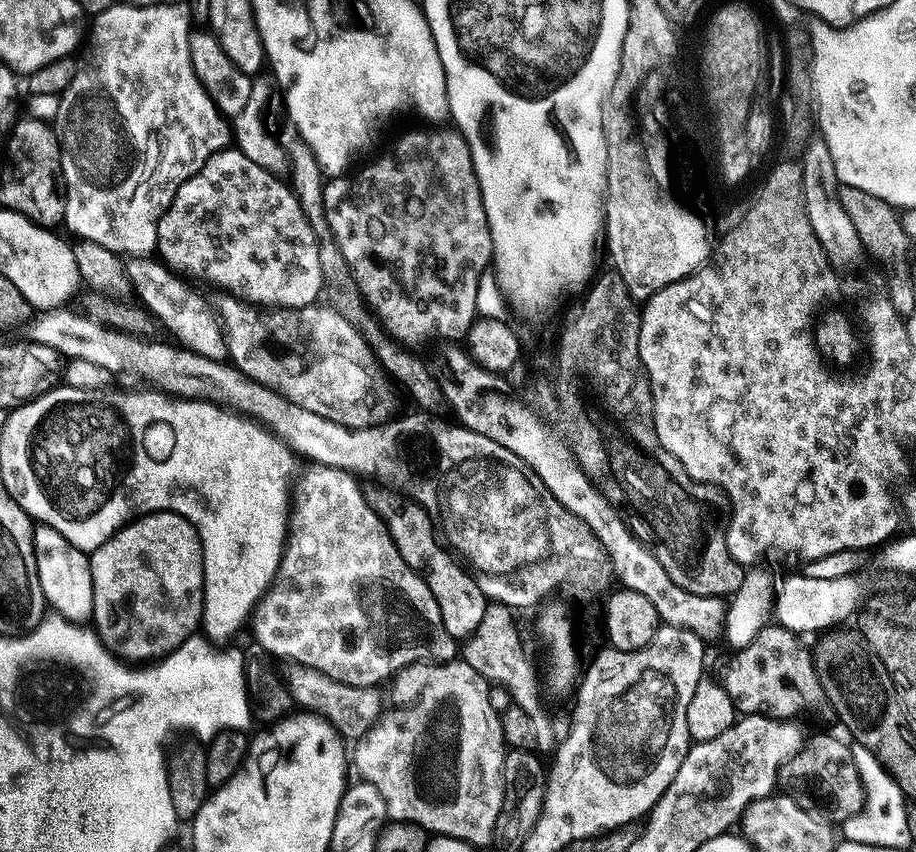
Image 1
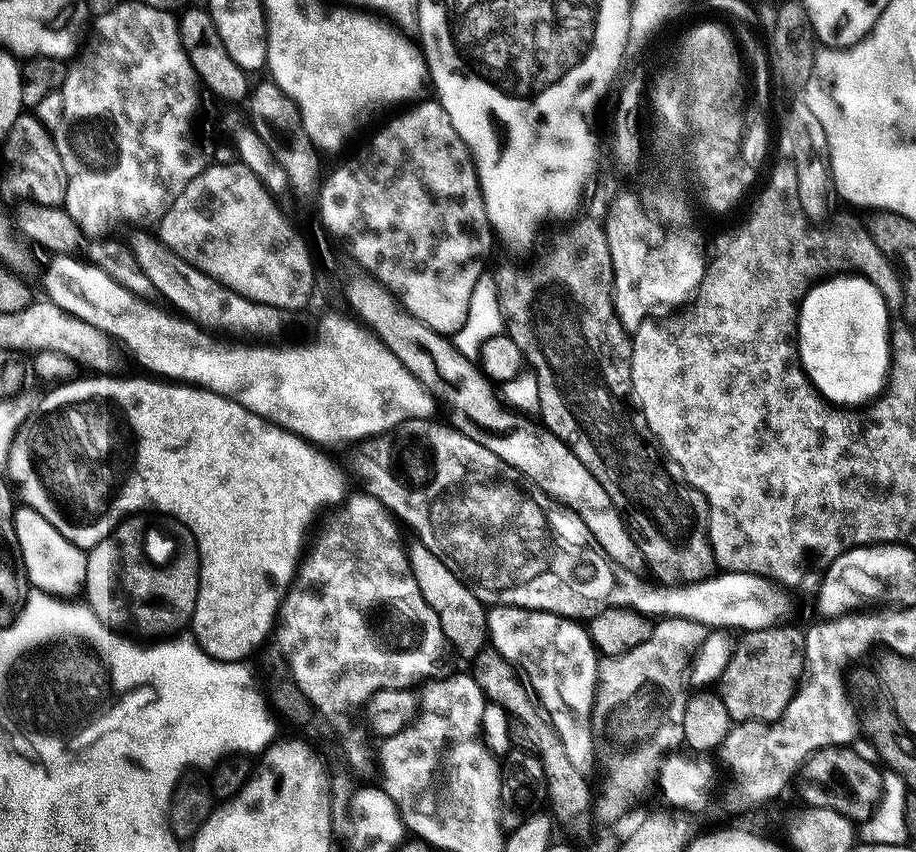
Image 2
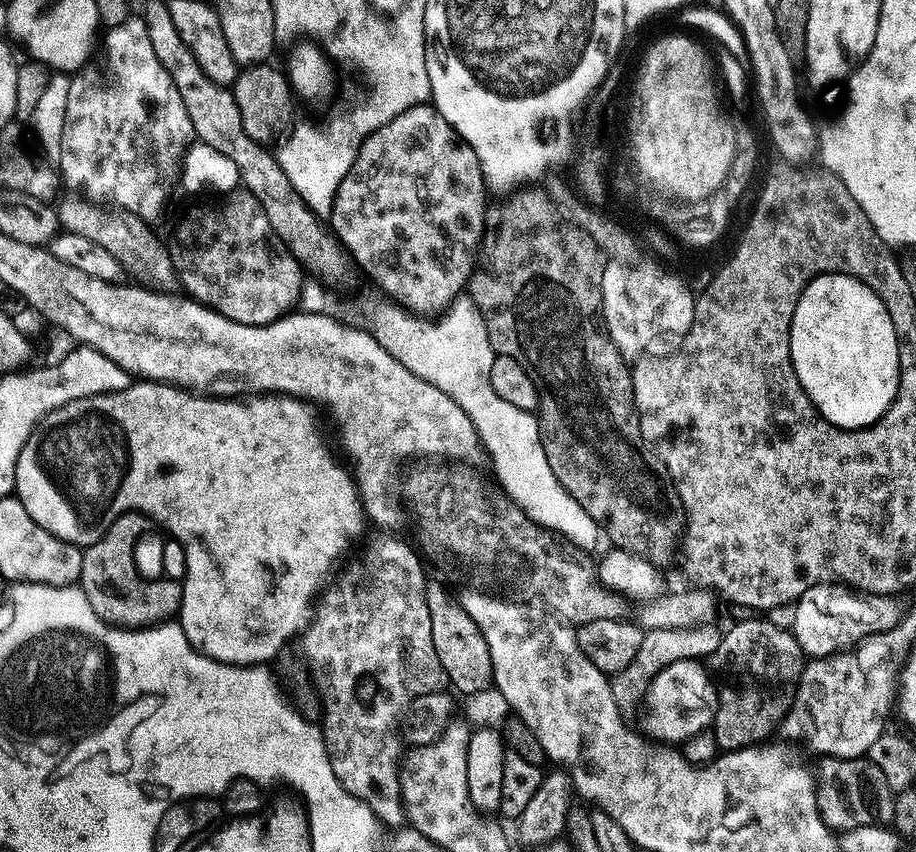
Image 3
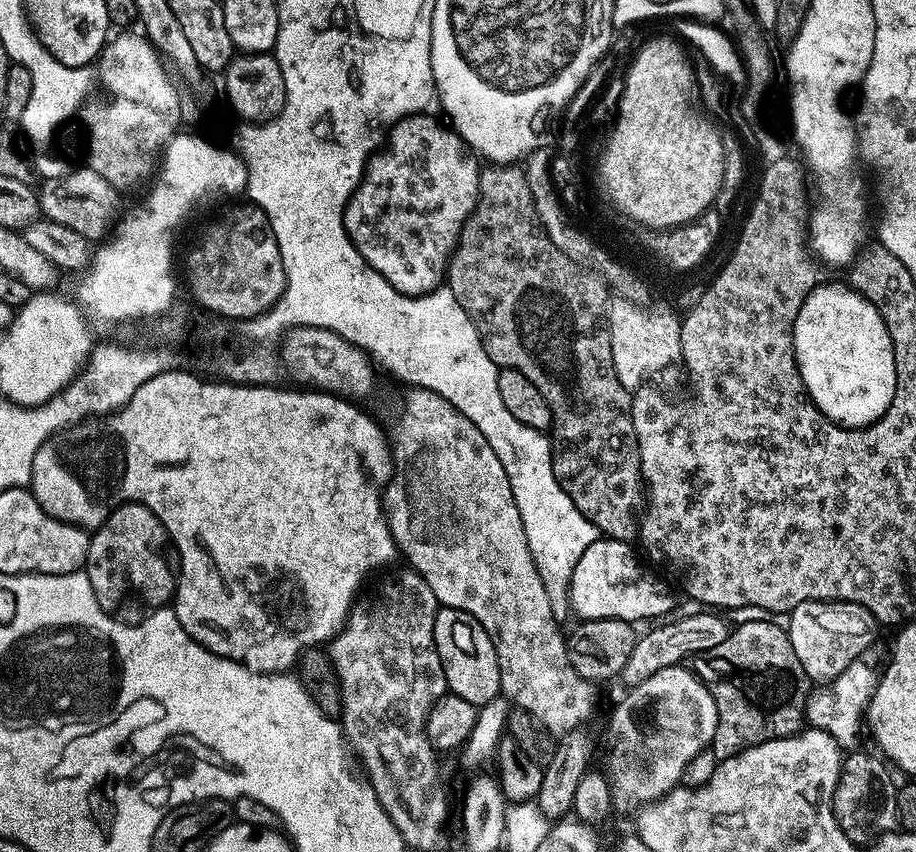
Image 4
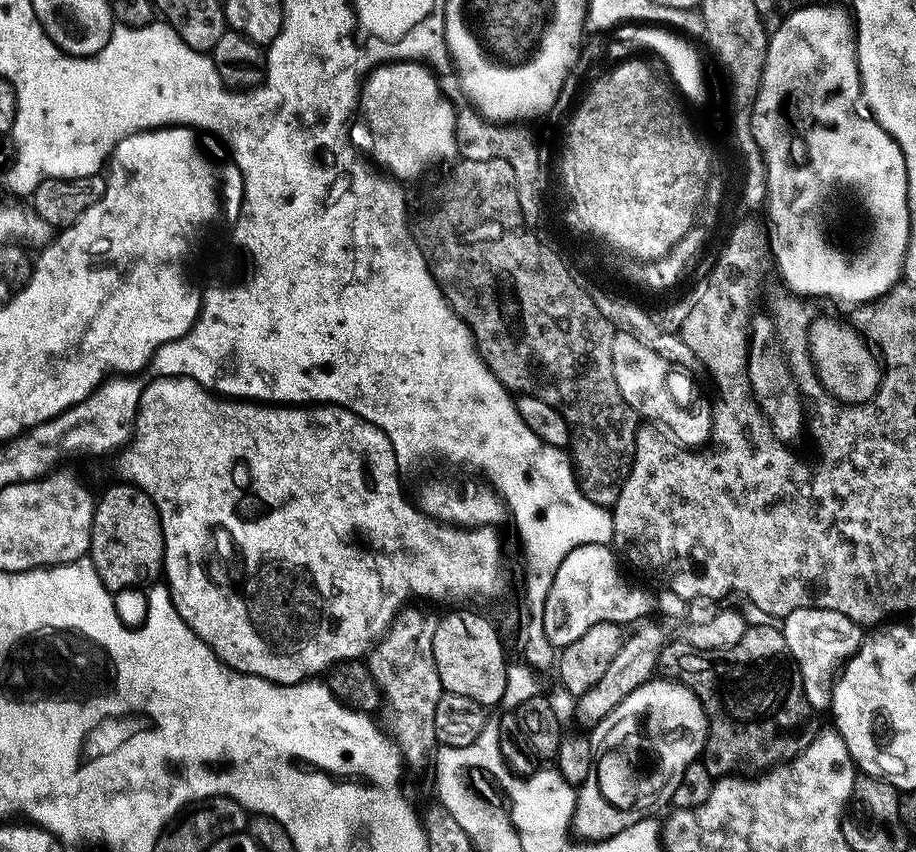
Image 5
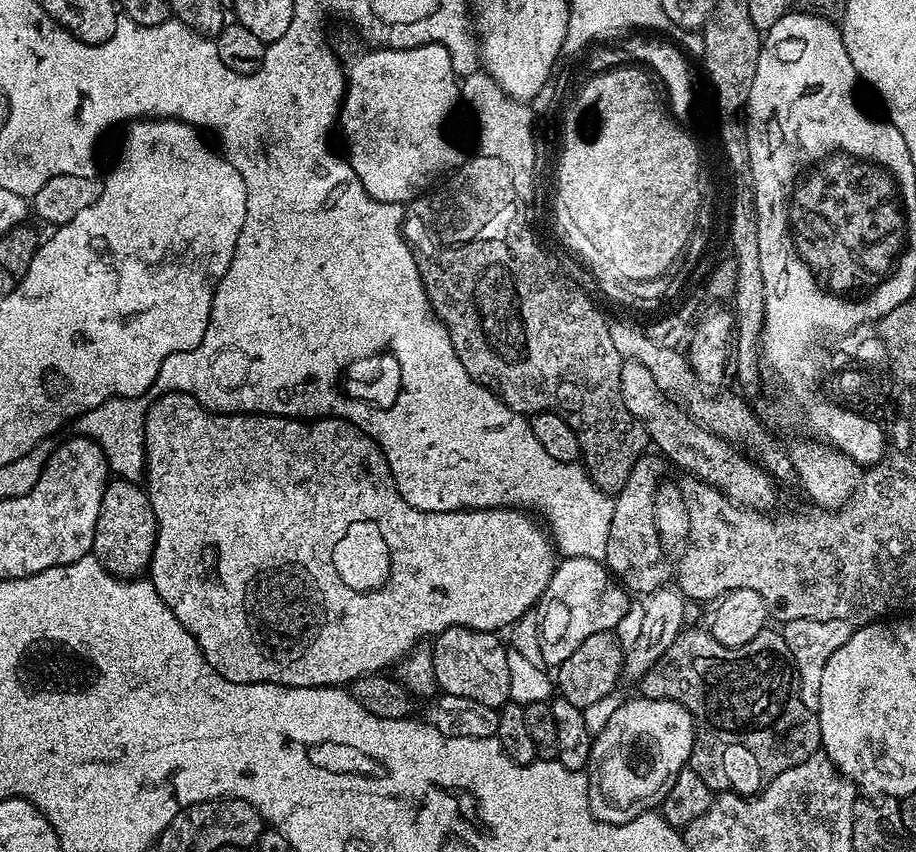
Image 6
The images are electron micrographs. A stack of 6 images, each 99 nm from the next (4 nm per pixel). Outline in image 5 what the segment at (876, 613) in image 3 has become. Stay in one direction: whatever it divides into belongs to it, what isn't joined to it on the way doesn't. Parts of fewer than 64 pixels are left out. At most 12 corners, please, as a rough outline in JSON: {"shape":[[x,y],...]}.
{"shape":[[838,610],[783,617],[806,702],[831,709],[832,685],[865,629]]}

